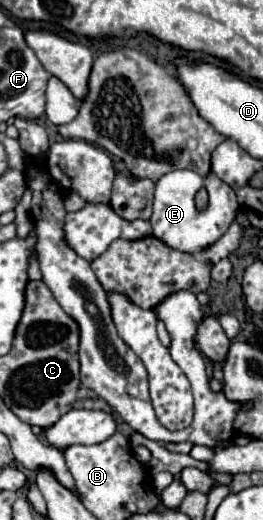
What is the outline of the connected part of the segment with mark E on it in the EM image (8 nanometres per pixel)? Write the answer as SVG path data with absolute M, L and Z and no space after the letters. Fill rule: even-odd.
M193 170L169 172L155 184L151 216L153 236L181 252L199 252L201 248L209 248L209 244L215 244L227 232L227 228L235 220L235 210L239 210L239 202L233 188L217 178L213 172L209 172L209 176L201 176ZM201 188L205 188L209 194L209 206L203 212L195 208L195 194Z

